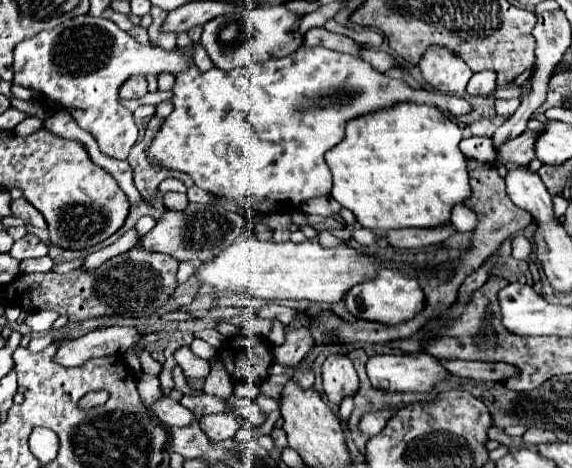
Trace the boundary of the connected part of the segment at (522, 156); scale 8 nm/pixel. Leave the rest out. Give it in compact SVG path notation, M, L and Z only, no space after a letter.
M526 128L520 136L516 136L514 140L510 140L498 148L498 160L504 160L504 162L510 160L518 166L528 166L536 158L534 144L536 144L538 134L542 134L540 128L536 128L536 130Z

